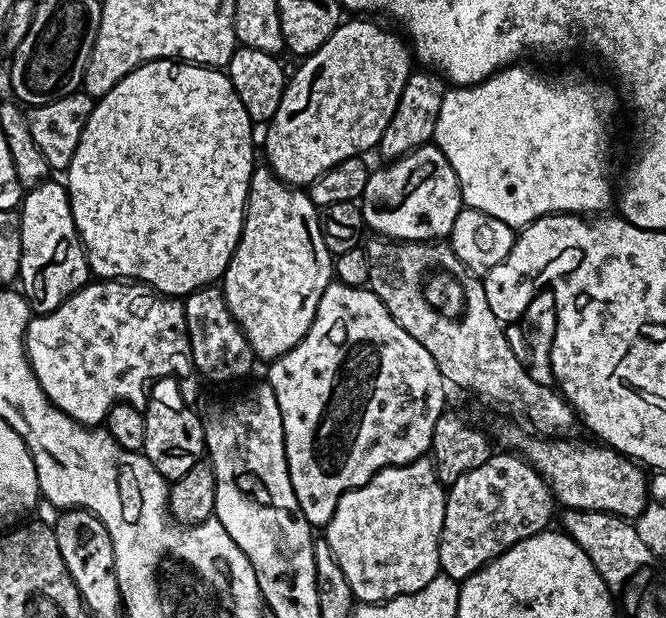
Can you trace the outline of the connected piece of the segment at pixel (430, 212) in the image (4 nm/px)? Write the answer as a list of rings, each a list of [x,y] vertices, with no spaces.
[[[429,142],[383,166],[377,172],[376,169],[369,171],[366,190],[358,201],[365,225],[375,235],[387,236],[390,240],[436,242],[451,237],[455,219],[465,202],[454,166],[446,162],[446,154]]]

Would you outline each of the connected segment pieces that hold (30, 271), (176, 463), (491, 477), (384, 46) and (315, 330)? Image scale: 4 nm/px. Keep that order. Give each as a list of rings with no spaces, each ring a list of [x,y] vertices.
[[[49,178],[23,193],[18,209],[22,234],[19,291],[33,313],[53,312],[66,298],[89,283],[88,260],[74,222],[67,187]]]
[[[161,378],[151,385],[148,402],[143,409],[146,442],[142,451],[158,474],[162,474],[169,482],[182,478],[182,474],[186,474],[186,470],[190,470],[190,466],[194,466],[205,455],[204,421],[196,410],[184,401],[175,379]]]
[[[508,450],[497,451],[489,460],[482,462],[482,466],[474,466],[474,470],[462,474],[462,478],[455,480],[447,489],[444,498],[446,514],[442,518],[442,534],[438,542],[441,573],[457,582],[473,576],[482,566],[498,558],[498,554],[522,542],[522,538],[530,538],[545,531],[551,525],[548,523],[554,520],[552,504],[554,505],[552,492],[548,483],[538,474],[538,470],[534,470],[519,454]]]
[[[348,18],[336,27],[334,34],[330,34],[330,38],[326,38],[326,42],[322,42],[322,46],[318,46],[316,52],[311,52],[309,56],[303,57],[299,61],[300,64],[296,68],[296,73],[287,77],[284,93],[282,94],[282,102],[278,102],[278,110],[274,114],[274,118],[267,121],[266,128],[268,133],[264,136],[264,152],[262,148],[262,156],[266,159],[267,167],[272,169],[272,173],[283,180],[284,183],[293,186],[307,186],[313,184],[315,180],[322,174],[326,174],[326,170],[330,170],[334,166],[338,166],[338,162],[342,162],[346,158],[354,158],[355,156],[363,157],[364,152],[368,152],[377,147],[382,138],[382,134],[386,130],[386,126],[390,126],[390,118],[394,118],[394,110],[398,106],[398,98],[402,94],[402,90],[406,86],[410,73],[414,68],[414,56],[410,51],[409,45],[406,43],[403,35],[395,36],[388,28],[383,28],[380,24],[375,24],[372,18]]]
[[[333,282],[326,286],[322,298],[318,302],[318,310],[314,314],[314,322],[310,322],[310,330],[306,330],[304,337],[294,345],[286,354],[282,354],[277,360],[267,365],[268,376],[266,383],[274,390],[278,398],[278,410],[282,410],[282,426],[284,427],[284,449],[286,450],[286,462],[290,470],[290,486],[294,486],[294,498],[298,498],[298,506],[311,524],[313,529],[323,529],[330,522],[342,494],[346,494],[352,488],[361,488],[374,474],[378,474],[384,468],[393,468],[409,464],[415,460],[427,457],[432,447],[432,435],[434,434],[434,422],[446,410],[444,404],[444,388],[446,381],[444,375],[438,370],[434,358],[430,358],[430,350],[418,342],[418,338],[410,338],[398,322],[386,310],[386,306],[373,294],[371,288],[355,288],[339,282]]]

